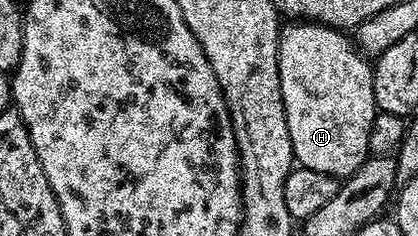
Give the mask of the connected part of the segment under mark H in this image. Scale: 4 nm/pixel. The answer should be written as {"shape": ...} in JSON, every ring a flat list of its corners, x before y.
{"shape":[[296,19,281,28,278,71,286,123,290,127,293,158,305,169,322,171,337,179,351,177,370,156,370,123,374,123,378,112,372,82,373,66,369,58,358,51,347,32,334,29,330,25,319,25,316,21]]}

